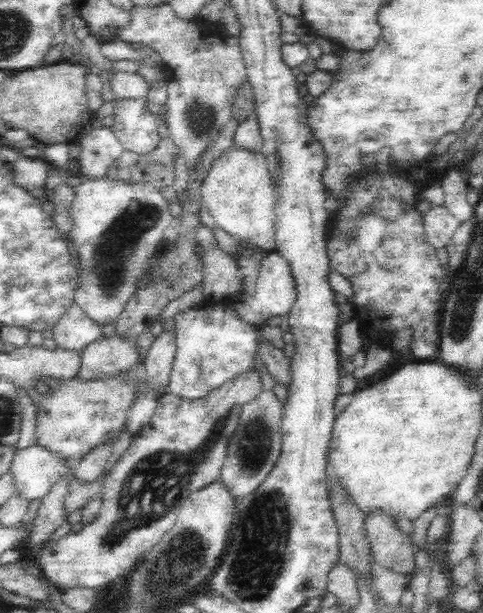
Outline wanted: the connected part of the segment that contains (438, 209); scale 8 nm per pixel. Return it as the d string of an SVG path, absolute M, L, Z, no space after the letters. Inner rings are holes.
M436 204L421 214L428 243L435 249L445 247L459 220L442 204Z

